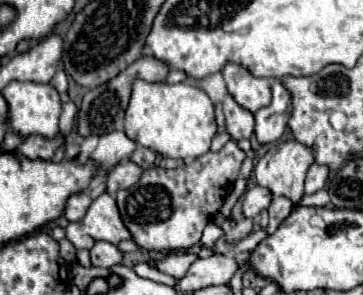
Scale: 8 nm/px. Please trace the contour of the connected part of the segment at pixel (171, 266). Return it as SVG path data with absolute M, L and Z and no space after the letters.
M173 254L173 256L165 256L165 258L161 258L161 260L151 258L151 260L149 260L149 266L157 268L157 270L169 274L169 276L183 278L185 272L189 270L189 266L191 266L195 260L197 260L195 254L183 254L183 256L175 256L175 254Z

